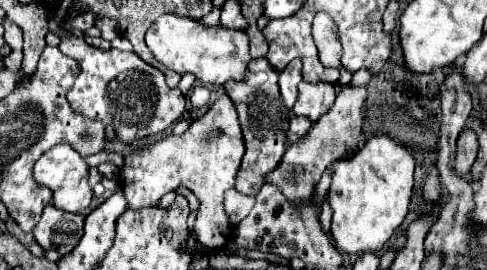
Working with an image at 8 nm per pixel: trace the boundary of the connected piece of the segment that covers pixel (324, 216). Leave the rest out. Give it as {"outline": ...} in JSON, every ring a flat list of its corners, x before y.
{"outline":[[325,195,323,207,321,207,321,227,327,235,330,233,331,217,333,217,333,211,331,211,331,207,329,207,329,195]]}

